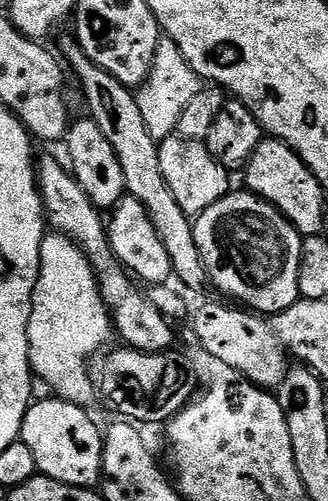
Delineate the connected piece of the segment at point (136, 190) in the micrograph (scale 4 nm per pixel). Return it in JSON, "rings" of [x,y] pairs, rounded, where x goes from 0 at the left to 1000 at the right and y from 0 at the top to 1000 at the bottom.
{"rings":[[[207,70],[192,82],[195,124],[229,144],[241,160],[241,178],[253,184],[253,202],[265,208],[274,240],[308,253],[308,269],[332,277],[332,293],[357,309],[357,325],[369,325],[369,341],[381,349],[387,385],[415,393],[442,413],[491,485],[503,485],[503,501],[515,501],[521,541],[537,555],[549,553],[582,577],[634,575],[637,547],[613,517],[613,501],[601,493],[595,451],[585,435],[564,421],[552,421],[552,405],[527,397],[527,381],[503,365],[503,349],[491,349],[491,317],[485,315],[485,283],[454,269],[454,253],[442,253],[442,238],[418,214],[412,186],[390,172],[375,170],[332,142],[296,134],[247,102],[238,80]]]}

